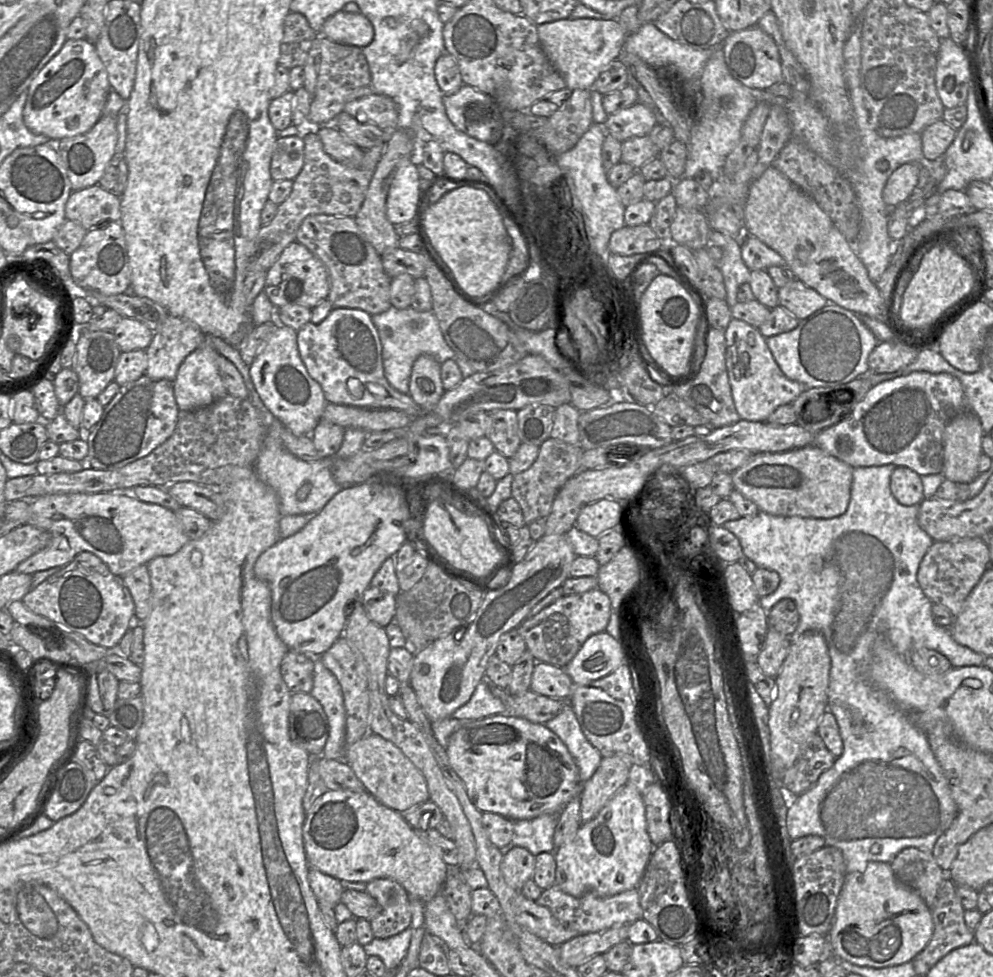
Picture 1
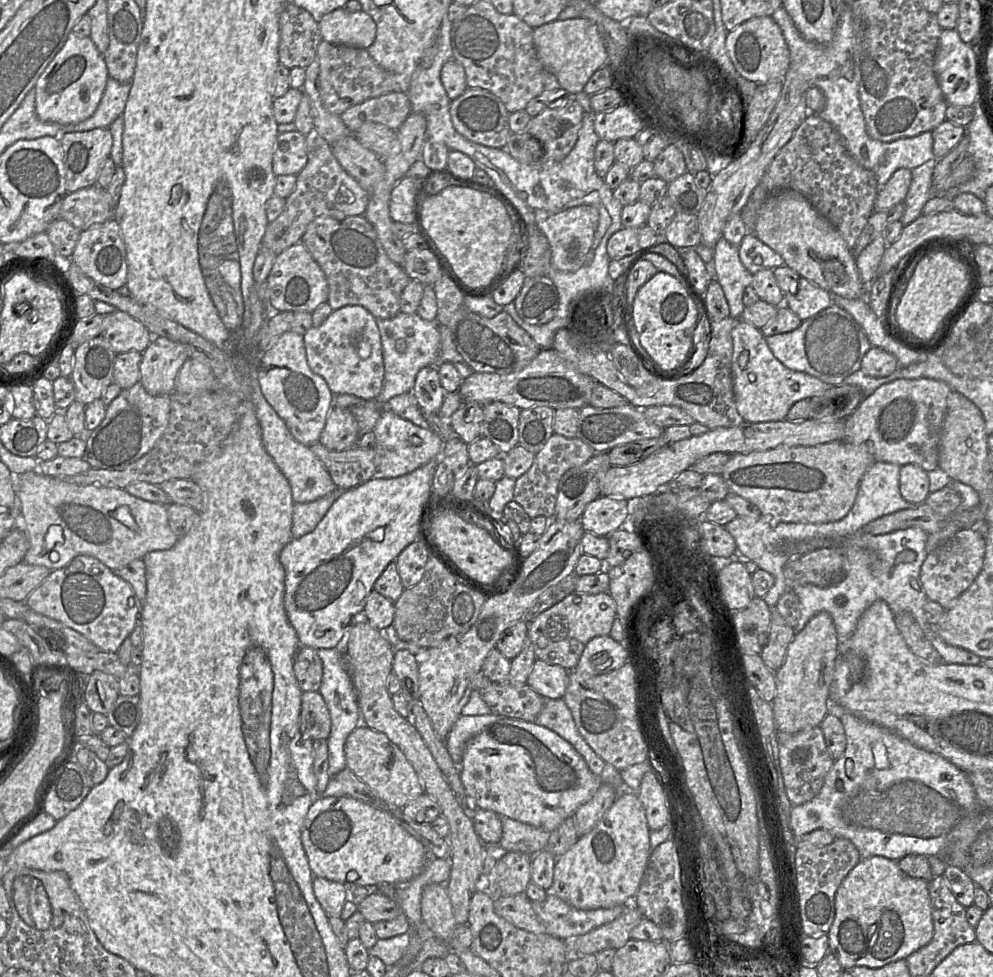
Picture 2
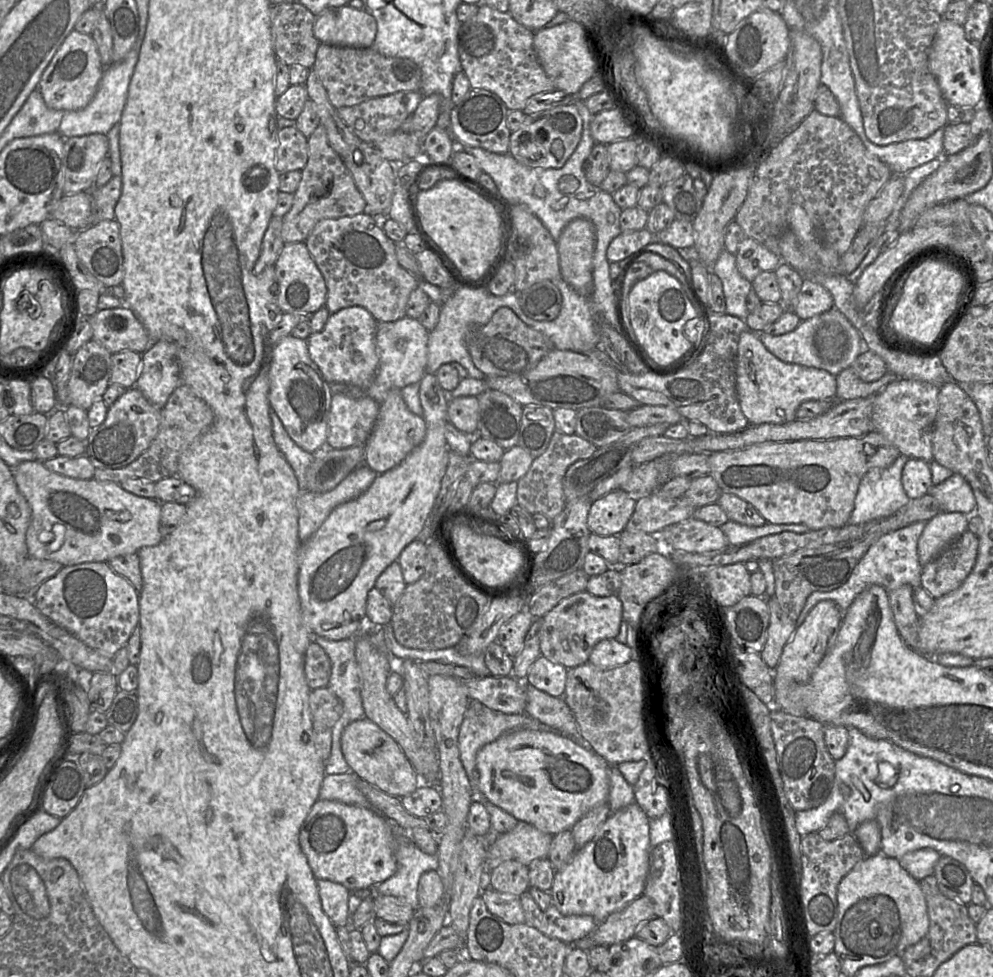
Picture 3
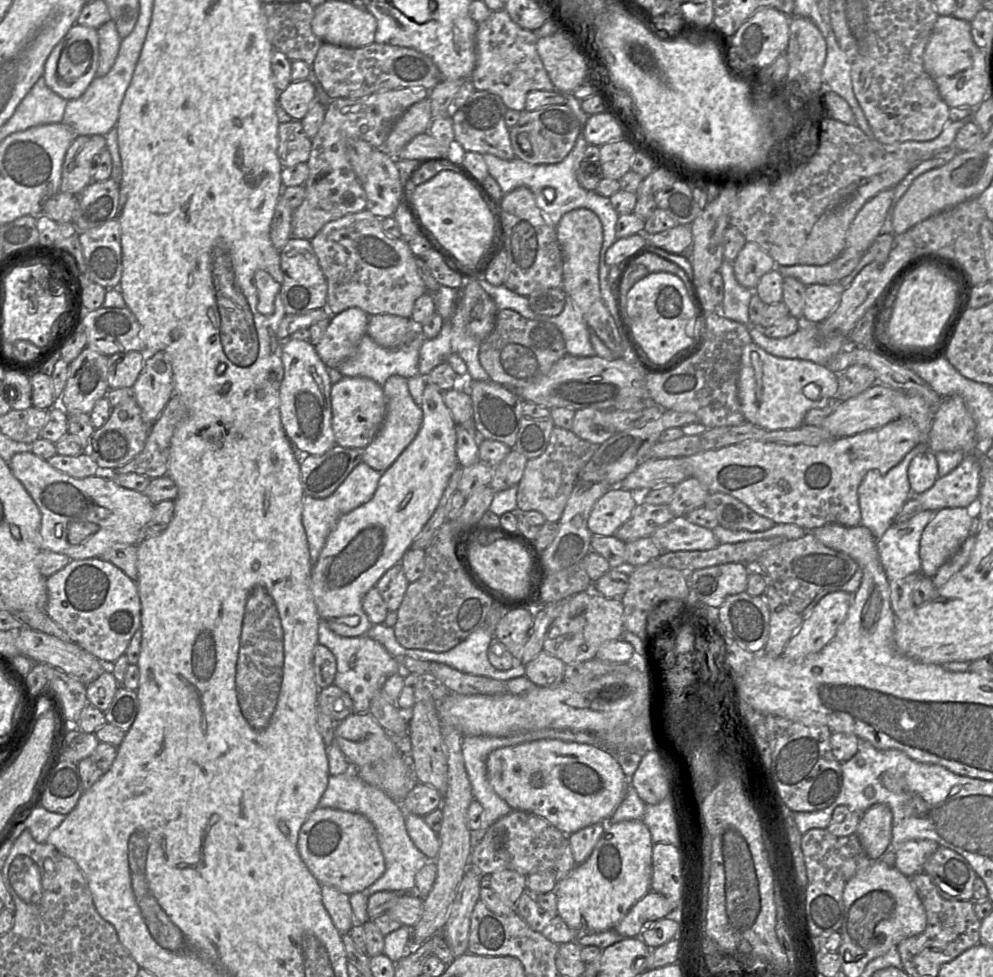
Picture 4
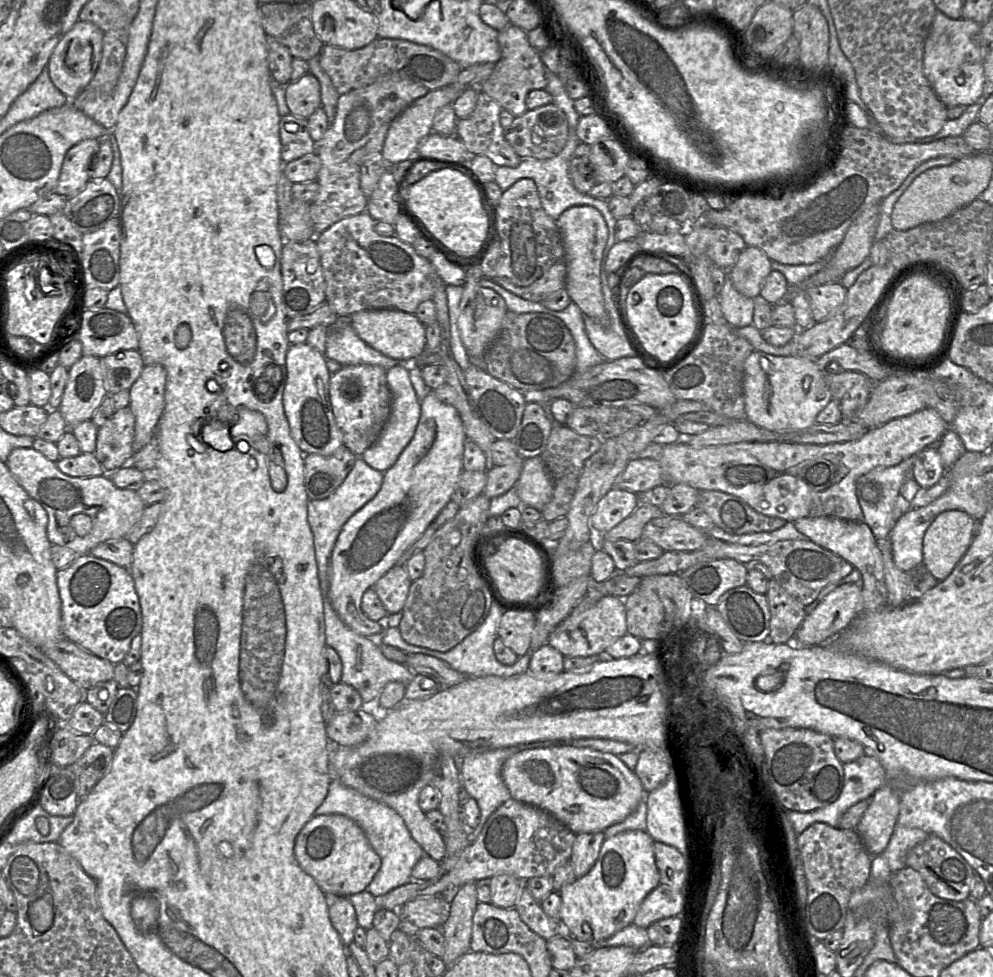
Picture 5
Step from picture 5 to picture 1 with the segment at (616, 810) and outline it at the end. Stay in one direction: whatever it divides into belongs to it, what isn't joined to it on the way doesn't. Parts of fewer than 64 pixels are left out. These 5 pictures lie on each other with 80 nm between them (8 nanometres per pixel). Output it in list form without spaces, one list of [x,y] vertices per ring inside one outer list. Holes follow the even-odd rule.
[[[497,714],[471,720],[450,736],[446,753],[470,801],[482,813],[495,813],[513,821],[529,820],[543,814],[559,814],[582,792],[578,768],[561,739],[544,724],[535,724],[524,718]]]

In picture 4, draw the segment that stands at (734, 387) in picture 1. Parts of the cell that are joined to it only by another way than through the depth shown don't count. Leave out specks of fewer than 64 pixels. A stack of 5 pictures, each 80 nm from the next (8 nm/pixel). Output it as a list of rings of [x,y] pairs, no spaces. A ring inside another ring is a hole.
[[[753,341],[743,349],[738,398],[745,421],[758,427],[766,430],[798,428],[804,423],[806,413],[825,406],[835,397],[837,389],[837,374],[824,365],[771,355]]]

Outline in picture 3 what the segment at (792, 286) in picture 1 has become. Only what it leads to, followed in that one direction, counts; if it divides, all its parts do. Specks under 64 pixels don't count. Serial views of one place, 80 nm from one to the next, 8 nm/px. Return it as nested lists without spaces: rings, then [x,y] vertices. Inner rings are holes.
[[[804,278],[792,310],[801,320],[807,320],[833,307],[834,300],[831,293],[822,285]]]

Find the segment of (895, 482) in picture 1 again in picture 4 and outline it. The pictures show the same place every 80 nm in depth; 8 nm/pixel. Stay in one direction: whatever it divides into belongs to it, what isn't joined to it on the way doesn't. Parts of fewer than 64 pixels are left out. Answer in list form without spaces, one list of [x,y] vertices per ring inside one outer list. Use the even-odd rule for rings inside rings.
[[[931,450],[915,456],[908,468],[908,479],[914,495],[929,490],[938,476],[936,455]]]

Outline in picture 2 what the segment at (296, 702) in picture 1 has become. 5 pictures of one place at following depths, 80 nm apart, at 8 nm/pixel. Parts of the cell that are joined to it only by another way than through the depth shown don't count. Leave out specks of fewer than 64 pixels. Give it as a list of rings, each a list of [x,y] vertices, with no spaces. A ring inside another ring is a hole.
[[[318,691],[302,693],[300,731],[304,737],[312,741],[327,739],[330,735],[330,713]]]

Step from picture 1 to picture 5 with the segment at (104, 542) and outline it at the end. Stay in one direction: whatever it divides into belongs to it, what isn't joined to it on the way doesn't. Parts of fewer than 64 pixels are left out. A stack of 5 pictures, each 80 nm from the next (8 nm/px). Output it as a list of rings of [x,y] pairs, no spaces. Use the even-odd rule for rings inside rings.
[[[33,447],[13,449],[6,465],[27,493],[47,511],[49,541],[78,555],[89,553],[100,542],[122,538],[140,519],[146,506],[135,490],[115,486],[109,476],[72,477],[64,474],[56,462]]]

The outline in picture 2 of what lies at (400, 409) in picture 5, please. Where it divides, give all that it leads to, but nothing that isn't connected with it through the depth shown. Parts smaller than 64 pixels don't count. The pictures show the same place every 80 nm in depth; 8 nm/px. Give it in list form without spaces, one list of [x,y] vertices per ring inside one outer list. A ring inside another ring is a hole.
[[[389,411],[382,412],[373,432],[377,441],[372,448],[377,450],[377,472],[373,478],[396,478],[411,473],[438,458],[444,444],[444,440],[431,429],[419,427]]]

